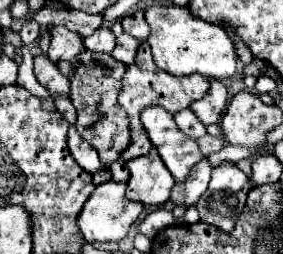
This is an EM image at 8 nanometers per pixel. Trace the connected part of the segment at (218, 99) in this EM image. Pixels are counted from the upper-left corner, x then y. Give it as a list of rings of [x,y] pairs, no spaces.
[[[210,79],[210,91],[206,93],[206,97],[202,97],[200,101],[194,101],[190,105],[190,109],[196,113],[196,117],[204,123],[204,125],[212,125],[220,121],[220,115],[226,107],[226,87],[222,83],[218,83],[216,79]]]

